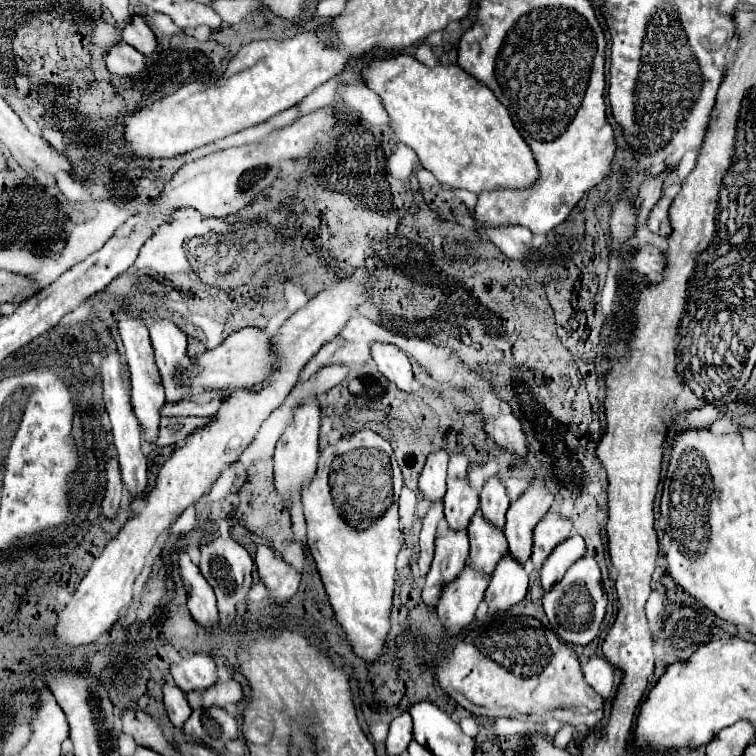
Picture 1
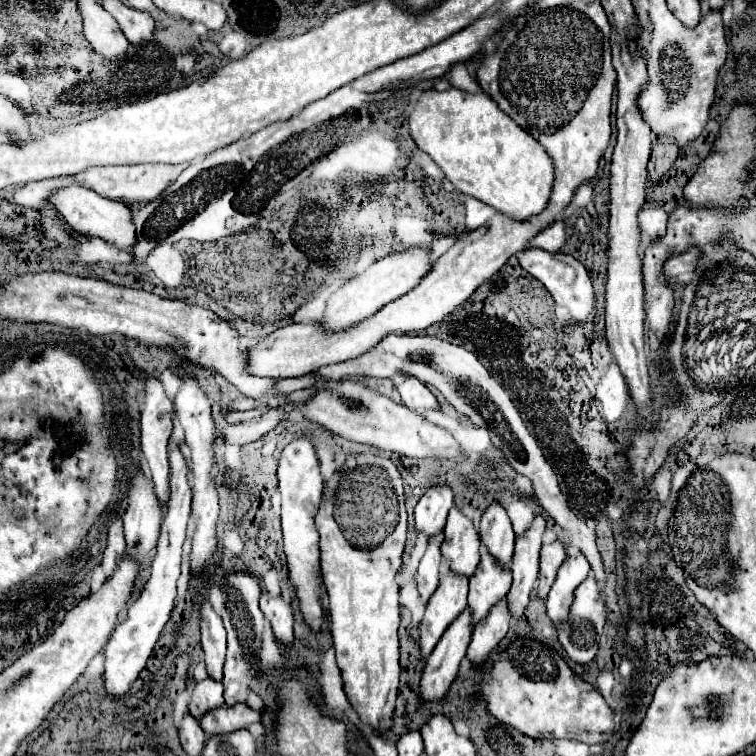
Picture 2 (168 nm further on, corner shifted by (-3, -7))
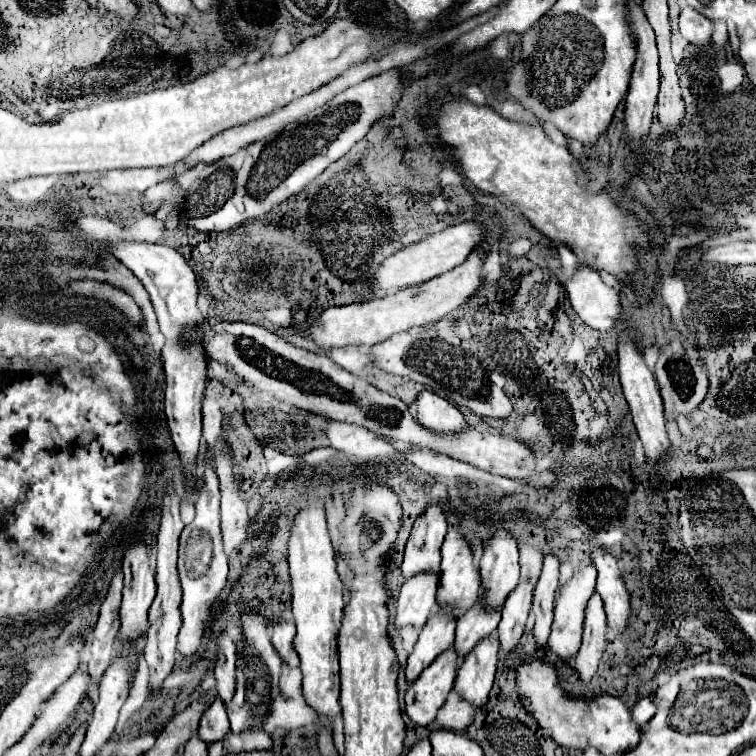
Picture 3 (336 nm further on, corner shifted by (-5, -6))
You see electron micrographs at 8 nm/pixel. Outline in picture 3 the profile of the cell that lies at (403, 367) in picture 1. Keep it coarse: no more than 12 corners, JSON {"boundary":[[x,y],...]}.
{"boundary":[[421,392],[417,420],[437,434],[467,428],[463,414],[445,398]]}

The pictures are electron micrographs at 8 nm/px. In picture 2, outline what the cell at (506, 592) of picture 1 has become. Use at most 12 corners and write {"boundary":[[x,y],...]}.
{"boundary":[[507,599],[481,619],[467,649],[483,663],[505,637],[511,613]]}

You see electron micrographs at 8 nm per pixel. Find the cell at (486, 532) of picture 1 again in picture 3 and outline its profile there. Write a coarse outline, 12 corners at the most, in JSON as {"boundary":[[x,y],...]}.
{"boundary":[[475,606],[457,622],[455,652],[465,658],[499,624],[501,614]]}

